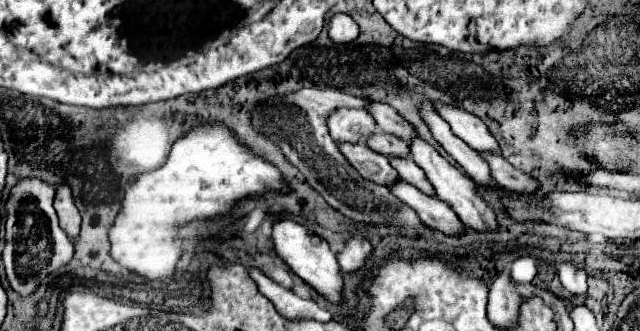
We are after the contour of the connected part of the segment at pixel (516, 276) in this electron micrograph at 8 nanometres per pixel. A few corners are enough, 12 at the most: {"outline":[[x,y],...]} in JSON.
{"outline":[[521,256],[511,264],[511,282],[529,284],[537,262]]}

